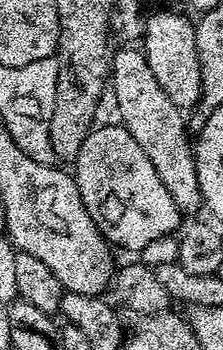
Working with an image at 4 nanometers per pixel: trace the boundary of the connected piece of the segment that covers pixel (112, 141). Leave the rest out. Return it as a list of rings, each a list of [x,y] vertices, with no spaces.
[[[106,124],[103,128],[95,127],[86,135],[84,146],[80,146],[80,154],[72,161],[72,175],[78,183],[80,198],[92,222],[96,222],[96,226],[101,230],[102,237],[111,245],[119,244],[120,247],[138,254],[144,246],[148,246],[148,242],[177,233],[178,225],[182,223],[184,216],[178,211],[176,202],[172,202],[172,196],[165,189],[164,182],[160,182],[160,174],[156,174],[152,162],[148,162],[148,154],[140,150],[136,138],[132,138],[126,128],[114,124]]]

